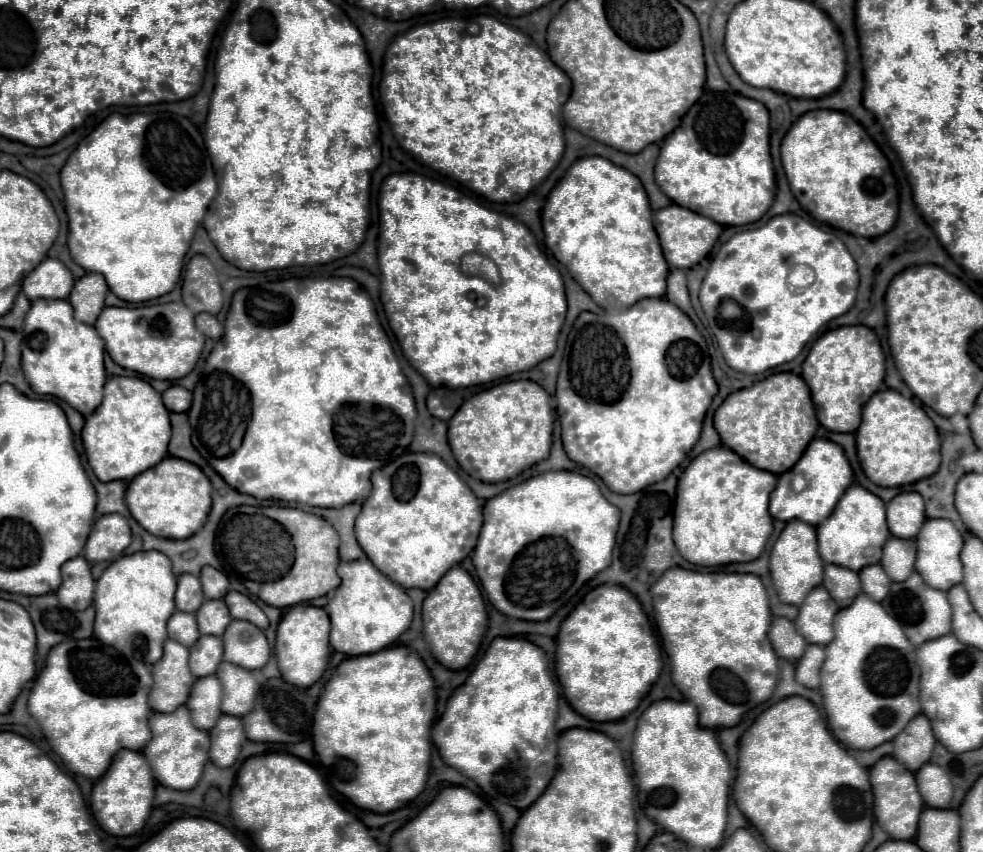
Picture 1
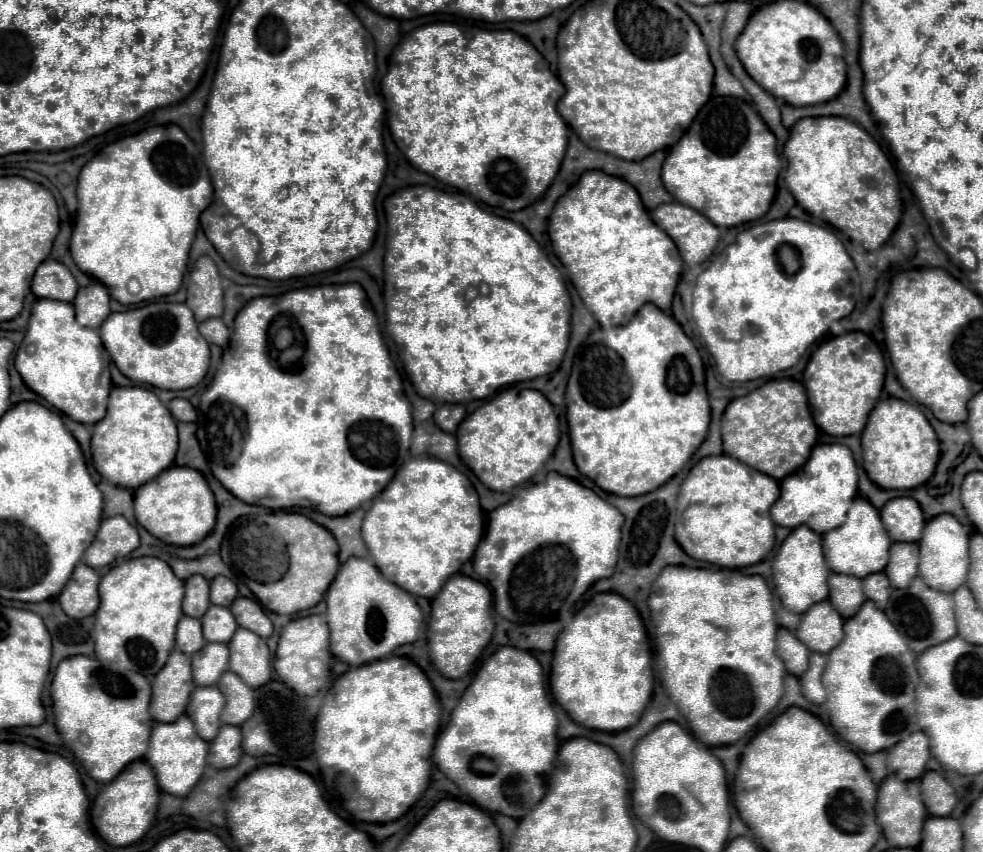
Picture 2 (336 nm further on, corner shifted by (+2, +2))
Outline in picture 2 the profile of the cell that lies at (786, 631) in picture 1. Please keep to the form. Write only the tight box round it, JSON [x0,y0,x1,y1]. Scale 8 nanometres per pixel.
[776,628,810,676]

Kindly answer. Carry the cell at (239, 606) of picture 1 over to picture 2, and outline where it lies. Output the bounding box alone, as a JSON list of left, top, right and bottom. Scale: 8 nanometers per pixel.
[230,596,272,638]

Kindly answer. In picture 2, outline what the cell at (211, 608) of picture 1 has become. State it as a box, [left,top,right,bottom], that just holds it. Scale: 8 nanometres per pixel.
[202,606,236,642]

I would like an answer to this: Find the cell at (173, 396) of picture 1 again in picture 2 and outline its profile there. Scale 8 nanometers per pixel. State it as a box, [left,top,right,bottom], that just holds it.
[168,398,196,422]

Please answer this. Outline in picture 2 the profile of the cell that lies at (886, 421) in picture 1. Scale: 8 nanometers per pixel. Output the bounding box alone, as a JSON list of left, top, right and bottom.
[860,398,940,490]

